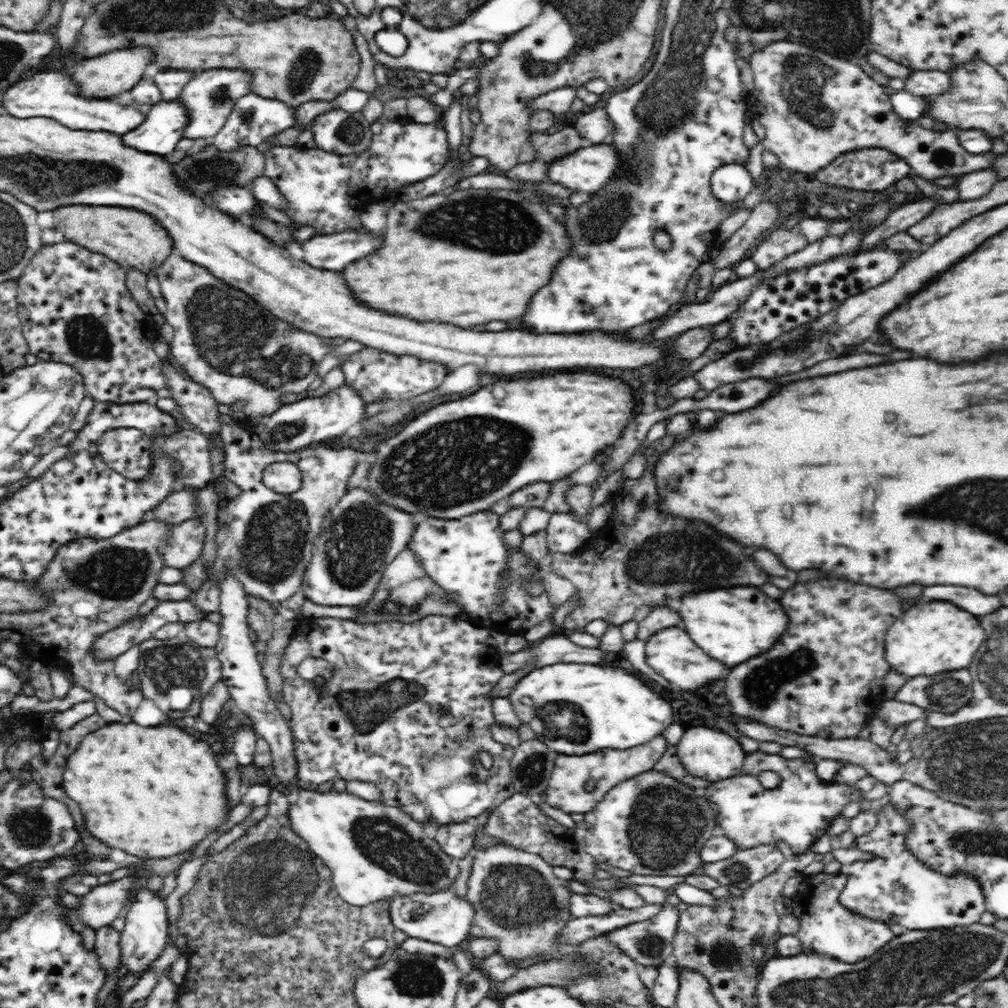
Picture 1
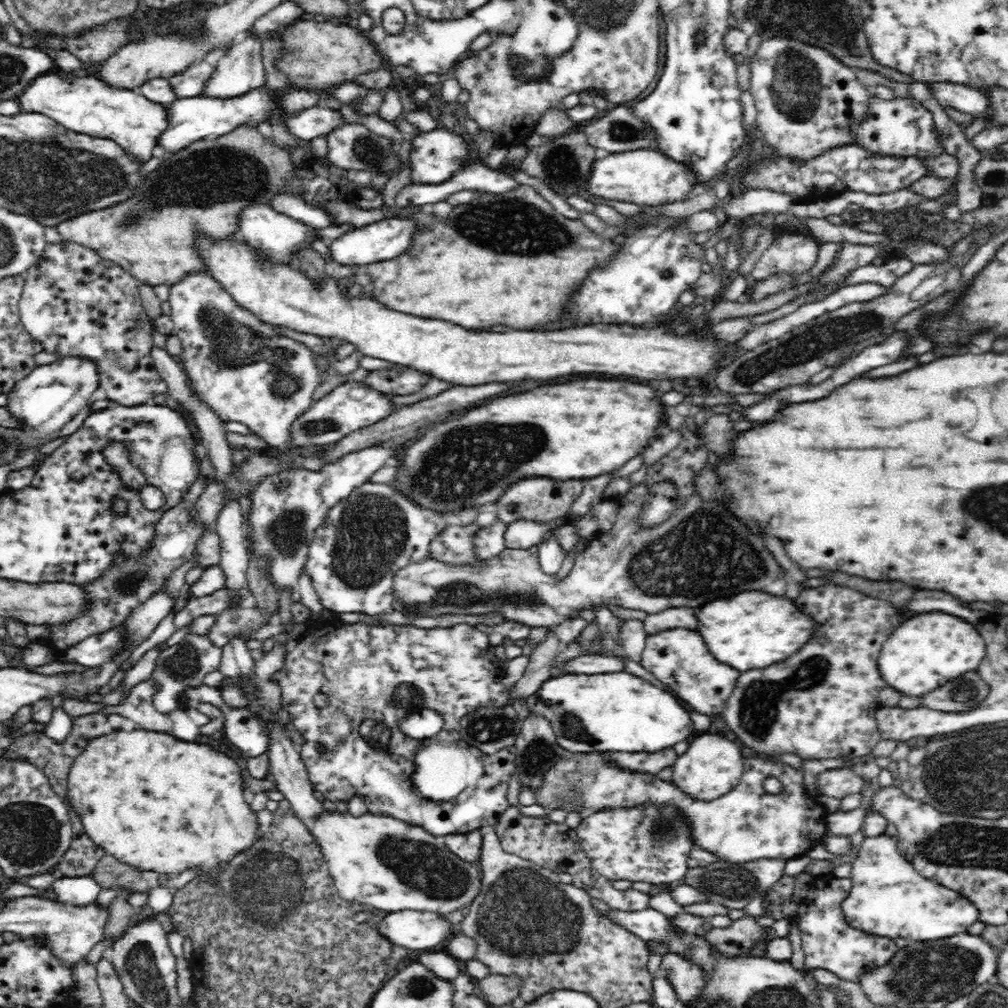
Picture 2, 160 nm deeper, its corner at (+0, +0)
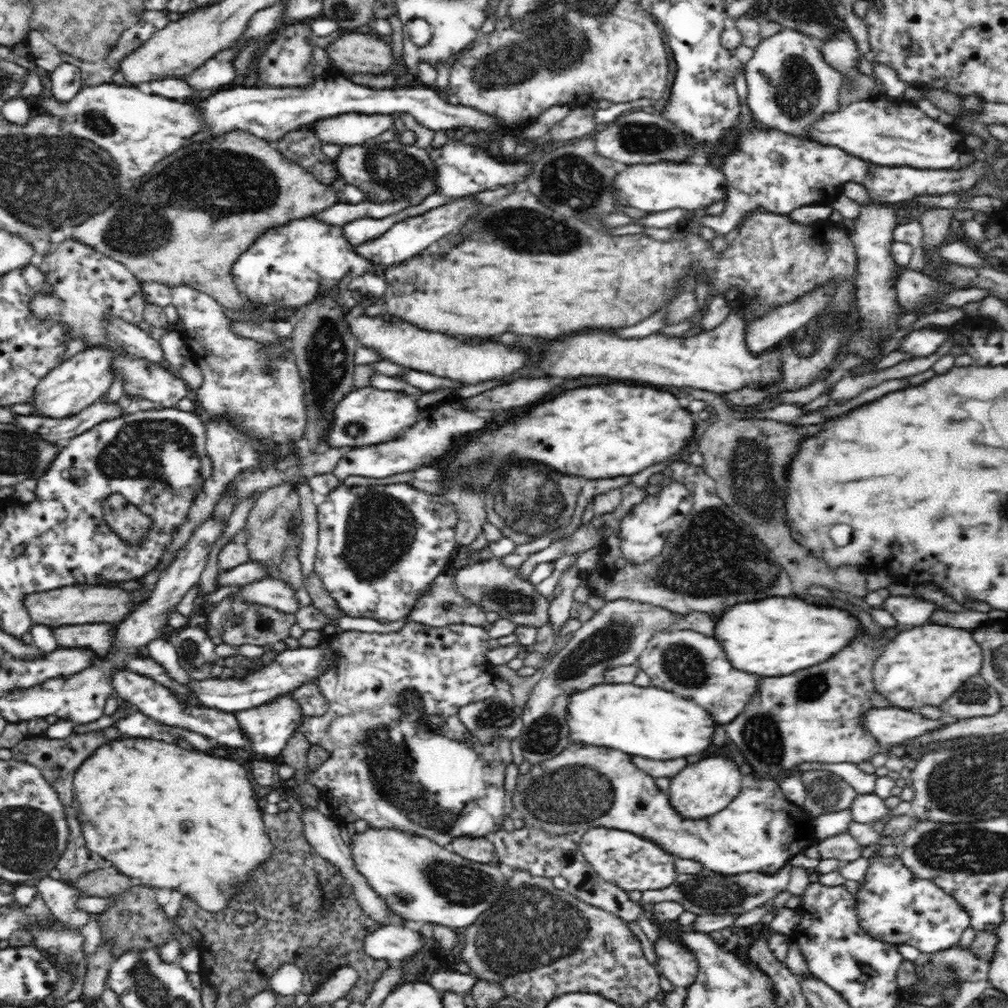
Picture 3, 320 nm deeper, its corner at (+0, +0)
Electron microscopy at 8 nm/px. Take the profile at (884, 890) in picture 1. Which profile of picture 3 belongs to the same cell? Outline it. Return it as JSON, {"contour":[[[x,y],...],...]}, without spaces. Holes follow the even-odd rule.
{"contour":[[[901,858],[870,859],[870,866],[859,888],[858,904],[854,905],[861,927],[874,938],[884,942],[910,944],[923,956],[956,945],[962,932],[971,926],[970,914],[959,901],[931,880],[920,879]]]}

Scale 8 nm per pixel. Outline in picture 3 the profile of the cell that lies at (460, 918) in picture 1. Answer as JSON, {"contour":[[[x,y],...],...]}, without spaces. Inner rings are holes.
{"contour":[[[385,925],[365,936],[364,951],[373,959],[394,964],[416,954],[422,946],[422,936],[406,926]]]}

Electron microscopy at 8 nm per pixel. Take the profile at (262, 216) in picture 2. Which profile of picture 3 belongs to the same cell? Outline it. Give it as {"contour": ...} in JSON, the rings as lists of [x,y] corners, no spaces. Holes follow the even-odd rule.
{"contour":[[[314,216],[267,230],[262,238],[241,253],[231,266],[231,274],[236,289],[245,300],[263,305],[269,314],[286,305],[296,309],[298,320],[298,312],[312,301],[320,297],[334,300],[340,297],[342,278],[372,272],[373,264],[353,250],[353,245],[344,238],[342,226],[328,224]]]}

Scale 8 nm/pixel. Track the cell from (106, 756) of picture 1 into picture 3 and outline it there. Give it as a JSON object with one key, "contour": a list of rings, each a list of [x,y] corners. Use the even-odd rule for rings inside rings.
{"contour":[[[124,738],[113,740],[97,748],[88,760],[77,769],[73,776],[73,791],[76,802],[77,814],[74,817],[80,821],[84,840],[87,847],[101,856],[108,865],[116,867],[120,874],[136,880],[136,884],[148,885],[162,890],[178,890],[184,897],[191,897],[204,910],[220,912],[228,905],[229,899],[236,894],[238,885],[248,880],[250,873],[261,865],[273,851],[271,838],[267,833],[267,817],[258,806],[254,796],[254,789],[248,779],[247,770],[236,761],[224,757],[216,757],[202,753],[196,749],[186,749],[176,743],[164,742],[147,738]]]}

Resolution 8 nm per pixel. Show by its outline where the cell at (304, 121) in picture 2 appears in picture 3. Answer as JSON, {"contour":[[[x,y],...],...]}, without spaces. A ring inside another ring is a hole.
{"contour":[[[346,113],[315,121],[313,133],[324,144],[362,145],[395,128],[396,115]]]}

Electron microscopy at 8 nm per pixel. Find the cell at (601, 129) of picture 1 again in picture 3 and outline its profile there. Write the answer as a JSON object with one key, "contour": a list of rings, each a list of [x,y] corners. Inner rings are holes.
{"contour":[[[632,111],[614,122],[603,125],[592,137],[600,156],[623,165],[652,164],[659,161],[673,161],[676,164],[688,163],[693,157],[696,143],[690,135],[678,128],[661,114],[645,111]]]}

